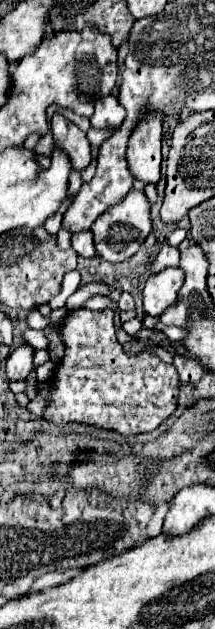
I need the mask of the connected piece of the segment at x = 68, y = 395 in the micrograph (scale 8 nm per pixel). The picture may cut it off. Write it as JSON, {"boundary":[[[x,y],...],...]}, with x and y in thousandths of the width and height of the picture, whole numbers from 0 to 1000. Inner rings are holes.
{"boundary":[[[409,490],[326,493],[307,506],[270,515],[270,528],[298,547],[298,566],[279,569],[242,601],[223,604],[233,617],[214,630],[223,642],[195,661],[205,668],[242,674],[372,671],[502,687],[549,687],[567,693],[623,693],[623,690],[679,690],[726,684],[819,652],[837,604],[809,579],[772,579],[698,560],[642,566],[586,566],[558,544],[540,541],[530,499],[512,493],[474,493],[474,496],[437,496]]]}

